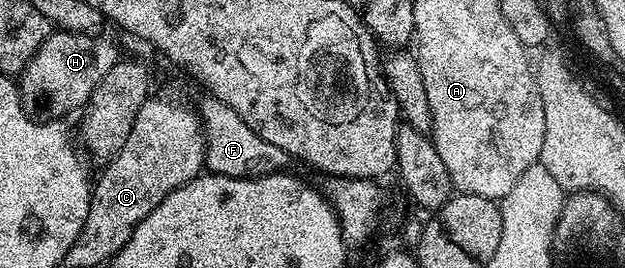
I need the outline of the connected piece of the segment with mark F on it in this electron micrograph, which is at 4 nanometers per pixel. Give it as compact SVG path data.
M209 95L204 99L200 116L206 138L205 168L210 173L219 173L225 177L263 177L265 173L287 168L286 153L280 151L280 147L268 143L268 139L260 139L260 135L256 135L252 127L248 127L248 123L244 123L244 119L232 111L232 107Z

